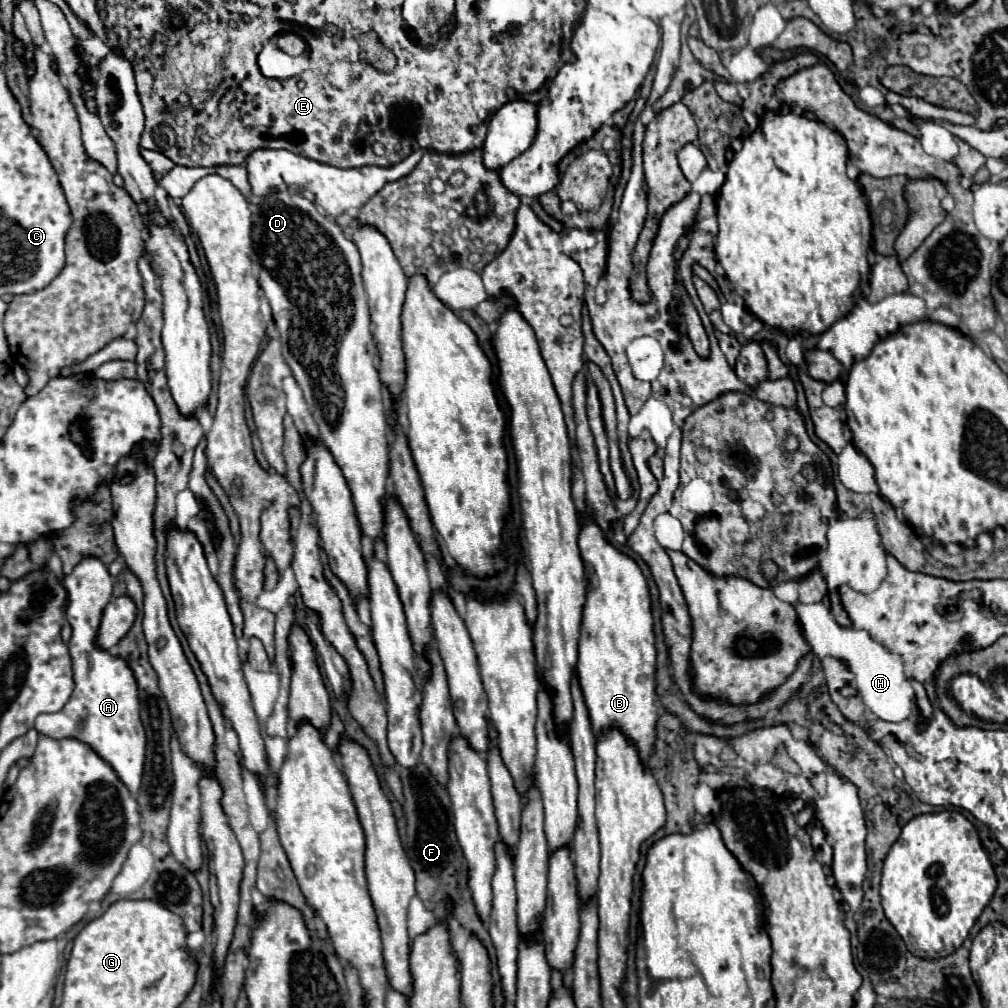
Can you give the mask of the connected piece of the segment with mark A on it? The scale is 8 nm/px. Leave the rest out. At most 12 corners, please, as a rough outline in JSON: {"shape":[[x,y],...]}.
{"shape":[[87,557],[63,579],[75,689],[35,729],[91,745],[137,793],[137,681],[95,643],[113,579]]}

